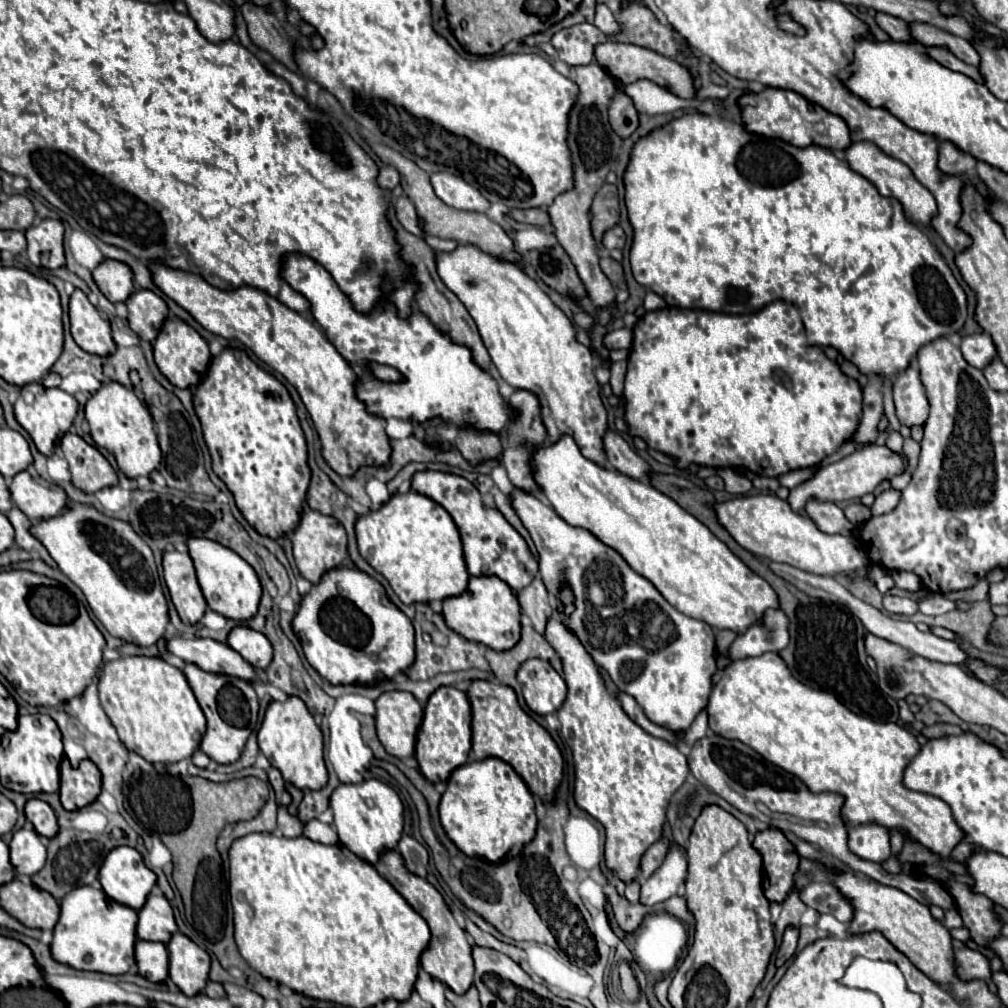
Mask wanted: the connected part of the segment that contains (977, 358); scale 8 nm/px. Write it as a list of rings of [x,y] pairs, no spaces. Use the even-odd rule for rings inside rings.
[[[985,332],[965,336],[963,344],[961,344],[961,352],[963,352],[963,358],[979,370],[987,368],[993,362],[993,358],[997,356],[997,348],[993,344],[993,338]]]

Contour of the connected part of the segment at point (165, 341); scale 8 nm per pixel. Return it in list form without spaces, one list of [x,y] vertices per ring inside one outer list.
[[[167,318],[153,342],[153,352],[155,352],[155,364],[161,370],[161,374],[175,386],[179,388],[189,388],[199,382],[199,378],[205,374],[211,354],[207,342],[199,336],[195,328],[185,324],[181,318]]]

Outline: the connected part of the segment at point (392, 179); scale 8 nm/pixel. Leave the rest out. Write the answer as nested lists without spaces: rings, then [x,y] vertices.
[[[385,166],[385,168],[381,168],[377,182],[379,182],[379,186],[393,190],[393,188],[401,182],[401,176],[399,176],[397,168],[393,168],[393,166]]]

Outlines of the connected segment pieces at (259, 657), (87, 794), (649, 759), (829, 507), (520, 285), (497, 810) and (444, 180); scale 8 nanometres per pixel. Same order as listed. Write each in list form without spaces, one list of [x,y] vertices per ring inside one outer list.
[[[245,626],[233,628],[227,644],[235,652],[239,652],[251,666],[259,670],[265,670],[273,660],[273,648],[267,642],[267,638],[251,628],[245,628]]]
[[[67,758],[61,760],[61,804],[65,810],[81,810],[95,802],[101,792],[99,768],[91,760],[81,760],[79,768],[73,768]]]
[[[553,616],[547,624],[545,638],[555,648],[555,652],[563,658],[563,674],[567,682],[567,700],[559,708],[559,720],[561,720],[561,736],[565,738],[567,746],[573,752],[573,764],[575,764],[575,788],[573,798],[575,804],[591,814],[597,822],[605,828],[605,864],[607,868],[625,884],[631,884],[639,876],[639,862],[645,854],[645,850],[655,844],[661,838],[665,812],[669,806],[671,796],[681,788],[689,774],[687,758],[685,754],[671,746],[669,742],[655,738],[647,734],[641,726],[637,726],[619,706],[617,698],[607,692],[603,686],[603,680],[599,676],[599,670],[595,662],[591,662],[591,656],[587,650],[583,650],[581,642],[571,634],[557,616]]]
[[[810,499],[805,504],[805,510],[823,532],[853,536],[855,526],[845,518],[843,510],[835,506],[833,502],[817,502],[817,500]]]
[[[459,246],[451,254],[441,254],[437,270],[445,286],[457,294],[475,320],[497,374],[513,390],[527,390],[539,398],[549,444],[569,434],[585,458],[605,466],[603,436],[609,428],[607,410],[593,374],[595,360],[589,348],[577,342],[571,320],[521,268],[497,260],[475,246]]]
[[[499,758],[467,762],[449,776],[447,790],[439,804],[439,820],[463,854],[477,854],[489,862],[515,858],[519,850],[531,842],[537,828],[533,794],[511,764]]]
[[[447,172],[431,174],[431,184],[435,194],[447,206],[453,206],[457,210],[475,210],[475,212],[489,210],[489,202],[483,198],[483,194],[455,174],[447,174]]]

